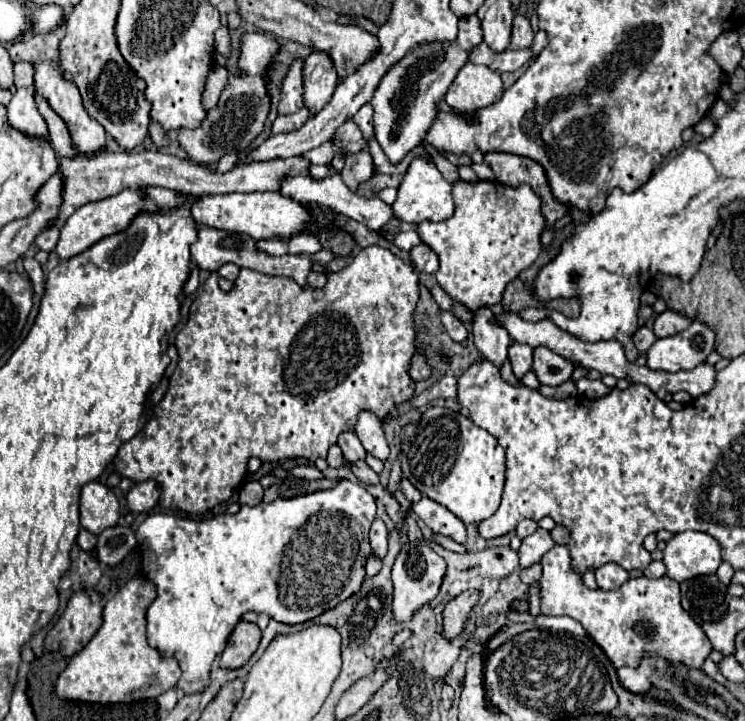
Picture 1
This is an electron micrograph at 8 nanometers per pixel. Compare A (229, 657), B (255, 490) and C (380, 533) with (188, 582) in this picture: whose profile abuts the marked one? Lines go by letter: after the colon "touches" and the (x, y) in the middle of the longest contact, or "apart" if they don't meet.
A: touches (227, 640)
B: touches (251, 505)
C: touches (368, 536)

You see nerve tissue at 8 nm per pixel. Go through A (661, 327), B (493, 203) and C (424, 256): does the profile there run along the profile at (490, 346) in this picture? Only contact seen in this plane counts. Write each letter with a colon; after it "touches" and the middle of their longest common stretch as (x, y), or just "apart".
A: apart
B: touches (481, 306)
C: apart

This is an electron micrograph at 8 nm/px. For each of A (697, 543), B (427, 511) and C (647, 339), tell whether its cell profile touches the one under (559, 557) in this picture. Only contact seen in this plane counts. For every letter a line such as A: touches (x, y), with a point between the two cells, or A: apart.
A: touches (671, 578)
B: apart
C: apart

